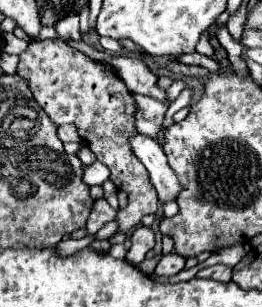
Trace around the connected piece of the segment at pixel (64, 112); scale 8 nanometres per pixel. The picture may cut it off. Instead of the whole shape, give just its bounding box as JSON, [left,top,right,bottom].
[16,39,158,233]

